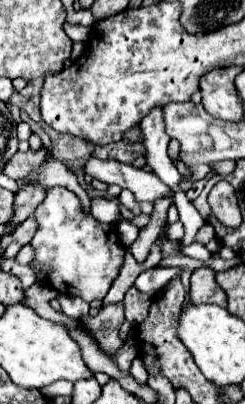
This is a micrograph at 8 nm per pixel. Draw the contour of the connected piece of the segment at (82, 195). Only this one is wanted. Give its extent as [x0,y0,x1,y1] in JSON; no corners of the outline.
[16,156,90,210]

